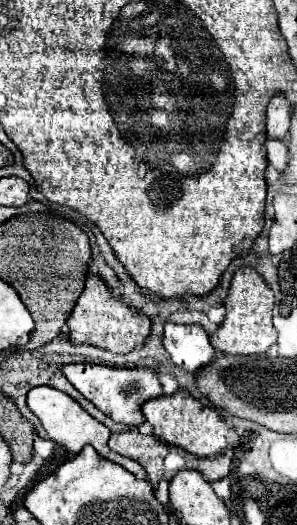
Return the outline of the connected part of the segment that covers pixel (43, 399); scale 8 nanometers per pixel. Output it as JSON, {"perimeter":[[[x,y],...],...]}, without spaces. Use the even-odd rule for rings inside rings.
{"perimeter":[[[36,386],[36,388],[32,388],[32,390],[28,392],[28,408],[40,418],[40,422],[42,422],[44,430],[48,432],[50,440],[62,444],[62,446],[68,448],[72,454],[78,454],[86,444],[90,444],[90,446],[94,446],[94,450],[96,450],[100,456],[104,456],[106,460],[120,464],[122,468],[126,468],[126,470],[132,472],[132,474],[138,474],[138,472],[140,472],[140,468],[142,468],[140,464],[136,464],[134,460],[124,458],[124,456],[120,456],[120,454],[116,454],[116,452],[112,452],[112,450],[108,448],[110,430],[108,430],[102,422],[98,422],[96,418],[92,418],[92,416],[90,416],[76,400],[72,400],[68,394],[64,394],[64,392],[56,390],[56,388],[50,388],[50,386]]]}

